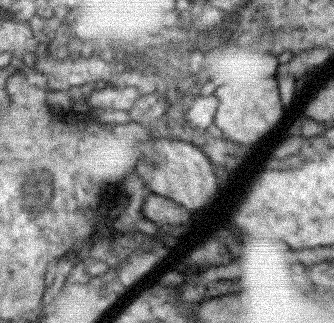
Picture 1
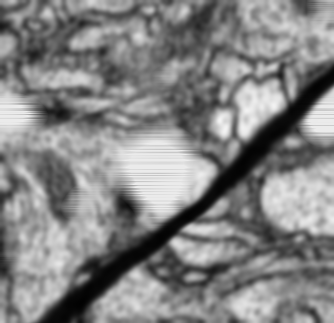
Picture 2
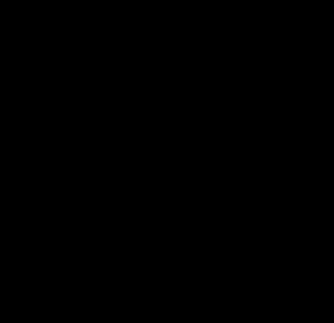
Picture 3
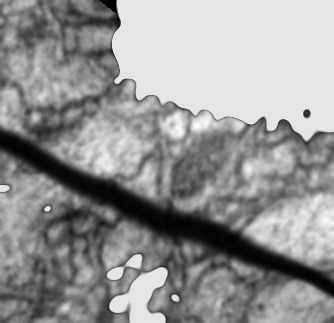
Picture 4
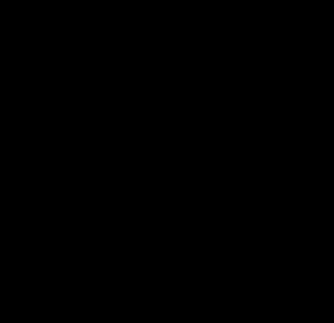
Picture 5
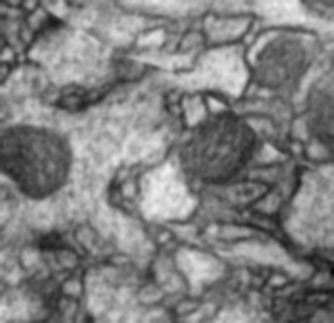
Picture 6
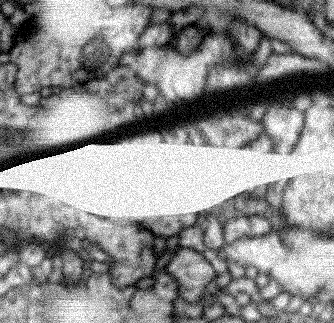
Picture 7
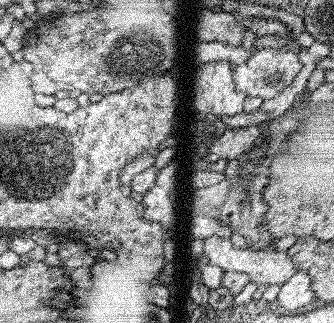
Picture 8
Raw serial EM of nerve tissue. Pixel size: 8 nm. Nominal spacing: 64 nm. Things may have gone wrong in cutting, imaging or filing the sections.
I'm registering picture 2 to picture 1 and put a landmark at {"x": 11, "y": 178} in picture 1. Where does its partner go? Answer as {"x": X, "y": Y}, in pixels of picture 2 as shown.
{"x": 33, "y": 173}

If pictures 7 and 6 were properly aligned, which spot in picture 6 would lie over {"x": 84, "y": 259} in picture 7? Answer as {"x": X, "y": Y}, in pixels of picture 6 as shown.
{"x": 78, "y": 254}

